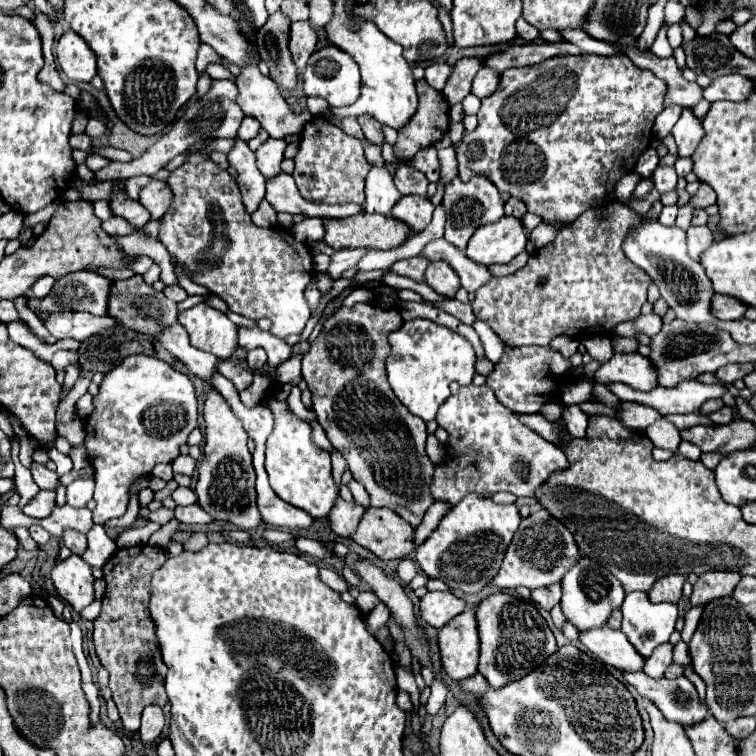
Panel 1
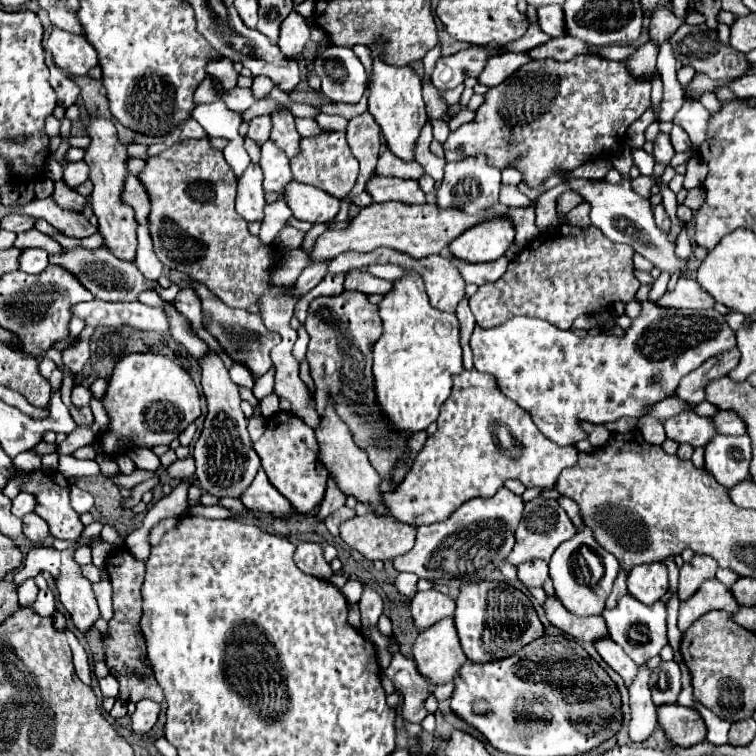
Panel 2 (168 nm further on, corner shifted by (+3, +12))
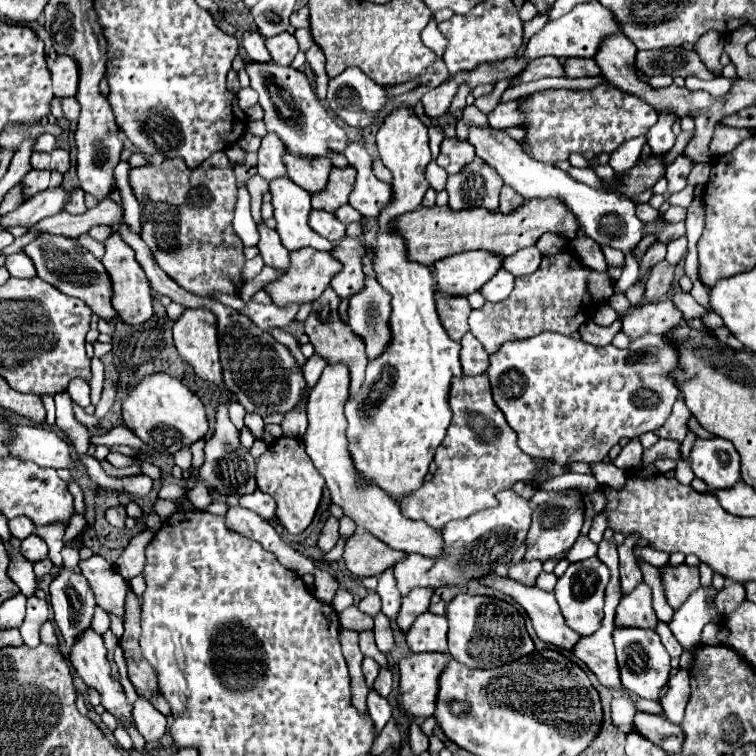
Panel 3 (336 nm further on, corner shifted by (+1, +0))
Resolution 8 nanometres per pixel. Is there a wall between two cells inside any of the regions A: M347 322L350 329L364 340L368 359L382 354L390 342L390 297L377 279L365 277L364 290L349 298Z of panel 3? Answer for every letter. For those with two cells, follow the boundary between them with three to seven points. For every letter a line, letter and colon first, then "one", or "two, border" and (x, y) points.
A: one

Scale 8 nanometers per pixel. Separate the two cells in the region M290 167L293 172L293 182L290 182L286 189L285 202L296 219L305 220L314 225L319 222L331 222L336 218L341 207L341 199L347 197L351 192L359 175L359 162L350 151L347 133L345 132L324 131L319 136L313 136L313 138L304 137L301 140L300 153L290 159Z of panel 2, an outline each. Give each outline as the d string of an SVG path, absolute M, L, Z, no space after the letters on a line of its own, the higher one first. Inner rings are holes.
M324 131L313 138L304 137L300 153L290 159L290 167L293 181L314 186L338 199L347 197L359 175L359 162L350 151L345 132Z
M296 181L290 182L284 199L296 219L314 225L333 221L341 207L341 199Z

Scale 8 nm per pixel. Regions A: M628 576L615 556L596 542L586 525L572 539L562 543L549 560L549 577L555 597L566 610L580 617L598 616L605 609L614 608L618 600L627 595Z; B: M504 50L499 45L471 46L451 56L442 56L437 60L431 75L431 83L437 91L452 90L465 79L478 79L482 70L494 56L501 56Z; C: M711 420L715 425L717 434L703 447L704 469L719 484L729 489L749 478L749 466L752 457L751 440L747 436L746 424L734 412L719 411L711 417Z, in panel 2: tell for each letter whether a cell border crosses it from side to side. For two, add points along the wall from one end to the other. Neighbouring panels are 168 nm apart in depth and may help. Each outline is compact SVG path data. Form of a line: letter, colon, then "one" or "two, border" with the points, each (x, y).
A: two, border (620, 567), (604, 602), (605, 608)
B: one
C: two, border (717, 434), (732, 434), (746, 435)

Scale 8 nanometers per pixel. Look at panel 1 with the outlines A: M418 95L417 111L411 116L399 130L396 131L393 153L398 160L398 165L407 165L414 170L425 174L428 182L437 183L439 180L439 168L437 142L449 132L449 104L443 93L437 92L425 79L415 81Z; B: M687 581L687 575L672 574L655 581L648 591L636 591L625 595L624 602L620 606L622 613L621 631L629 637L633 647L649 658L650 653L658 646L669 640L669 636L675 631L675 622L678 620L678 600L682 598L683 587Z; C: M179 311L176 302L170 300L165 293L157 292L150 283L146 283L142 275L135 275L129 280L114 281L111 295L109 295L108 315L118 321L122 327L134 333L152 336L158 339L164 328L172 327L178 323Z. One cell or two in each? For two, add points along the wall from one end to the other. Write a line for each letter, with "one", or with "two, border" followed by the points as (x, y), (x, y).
A: two, border (435, 145), (429, 145), (420, 149), (408, 160), (403, 158), (398, 160)
B: two, border (648, 591), (648, 596), (655, 602), (669, 601), (675, 604)
C: one

